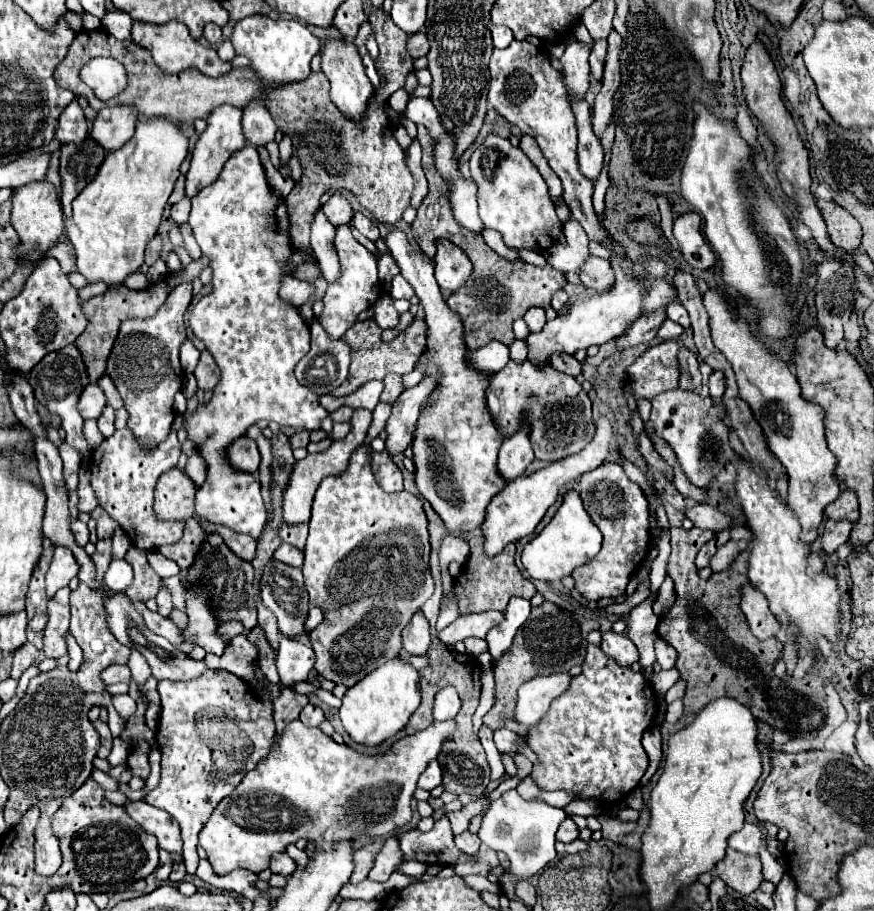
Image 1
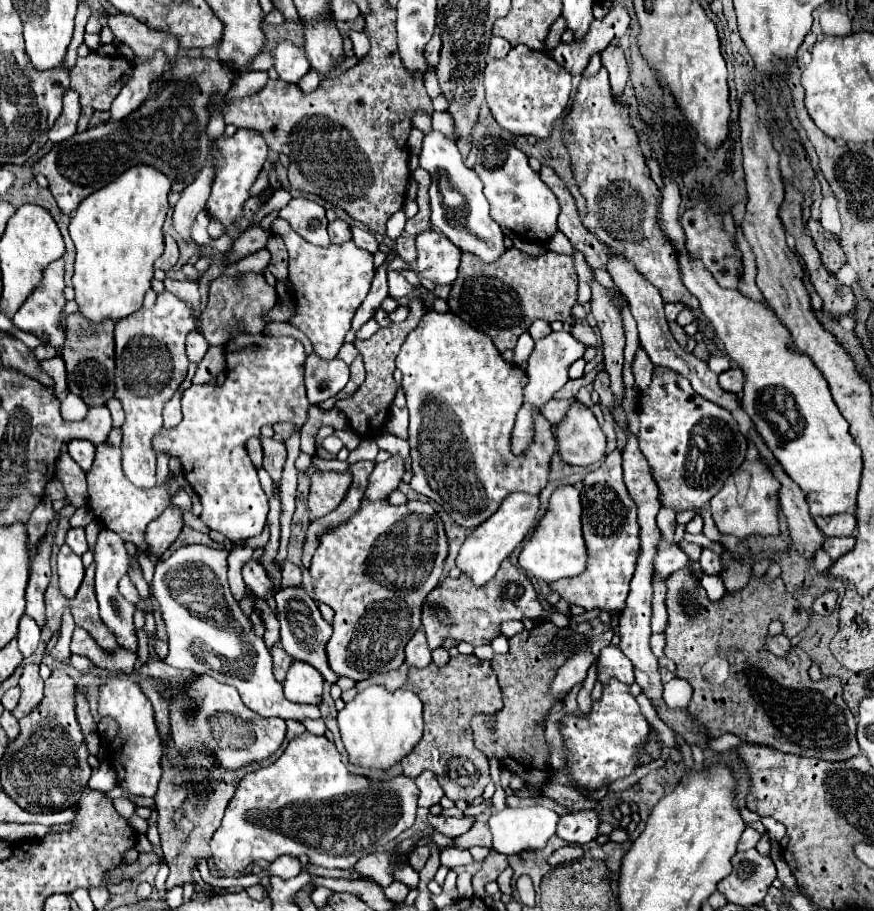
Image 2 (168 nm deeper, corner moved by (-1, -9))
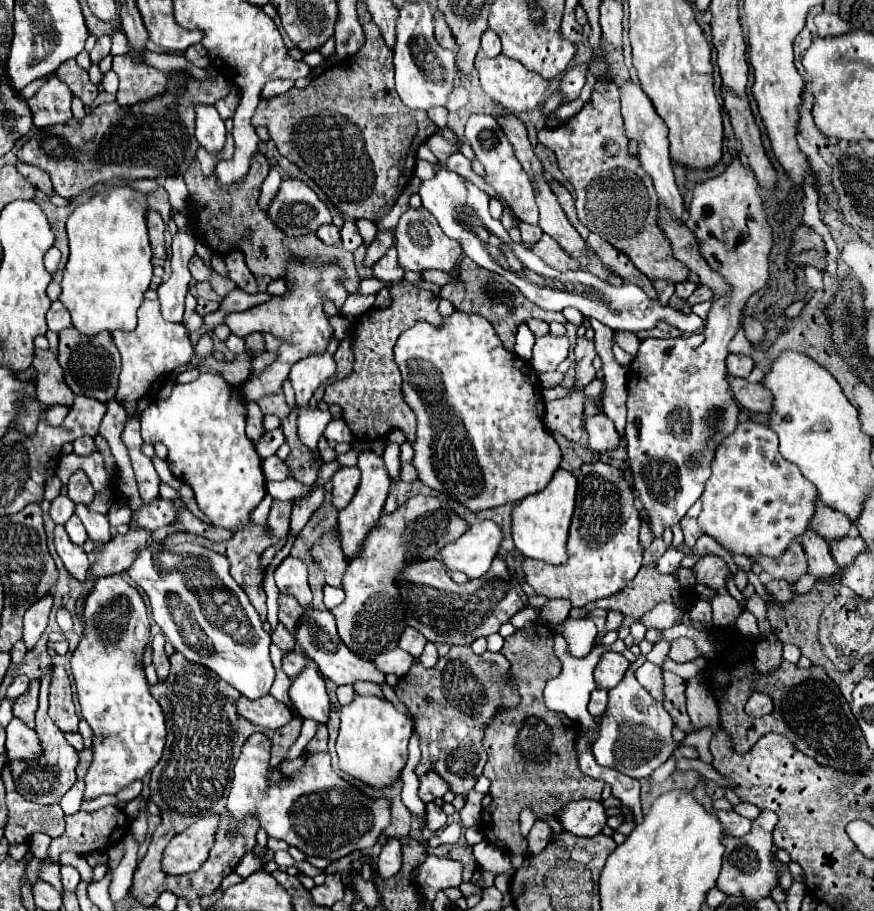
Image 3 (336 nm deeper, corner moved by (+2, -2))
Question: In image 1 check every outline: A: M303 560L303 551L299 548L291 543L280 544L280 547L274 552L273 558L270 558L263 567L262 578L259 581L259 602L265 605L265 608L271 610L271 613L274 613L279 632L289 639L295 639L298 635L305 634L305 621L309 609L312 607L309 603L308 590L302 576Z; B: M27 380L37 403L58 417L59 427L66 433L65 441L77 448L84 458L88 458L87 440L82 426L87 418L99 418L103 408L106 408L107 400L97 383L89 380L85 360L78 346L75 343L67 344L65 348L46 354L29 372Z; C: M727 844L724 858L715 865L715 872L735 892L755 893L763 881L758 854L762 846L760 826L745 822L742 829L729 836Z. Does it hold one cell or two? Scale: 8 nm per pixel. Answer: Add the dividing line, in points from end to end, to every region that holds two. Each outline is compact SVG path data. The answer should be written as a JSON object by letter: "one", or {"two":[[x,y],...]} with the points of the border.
{"A":{"two":[[273,558],[287,563],[300,567]]},"B":{"two":[[90,382],[83,389],[78,401],[78,410],[85,418]]},"C":{"two":[[728,847],[732,847],[741,853],[758,857]]}}

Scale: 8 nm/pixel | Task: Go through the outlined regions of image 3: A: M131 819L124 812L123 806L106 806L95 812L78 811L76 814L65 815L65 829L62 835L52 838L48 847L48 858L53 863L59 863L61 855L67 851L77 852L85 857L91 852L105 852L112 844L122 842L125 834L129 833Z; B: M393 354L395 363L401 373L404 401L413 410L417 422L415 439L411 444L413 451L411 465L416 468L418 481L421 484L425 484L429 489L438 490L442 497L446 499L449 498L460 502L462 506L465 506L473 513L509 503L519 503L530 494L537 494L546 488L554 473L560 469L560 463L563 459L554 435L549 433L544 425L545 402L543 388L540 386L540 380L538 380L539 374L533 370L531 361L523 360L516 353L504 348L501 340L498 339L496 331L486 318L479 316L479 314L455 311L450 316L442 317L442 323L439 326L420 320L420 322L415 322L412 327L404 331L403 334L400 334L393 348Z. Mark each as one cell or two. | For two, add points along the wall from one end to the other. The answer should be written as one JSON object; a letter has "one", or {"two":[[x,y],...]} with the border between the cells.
{"A":"one","B":"one"}

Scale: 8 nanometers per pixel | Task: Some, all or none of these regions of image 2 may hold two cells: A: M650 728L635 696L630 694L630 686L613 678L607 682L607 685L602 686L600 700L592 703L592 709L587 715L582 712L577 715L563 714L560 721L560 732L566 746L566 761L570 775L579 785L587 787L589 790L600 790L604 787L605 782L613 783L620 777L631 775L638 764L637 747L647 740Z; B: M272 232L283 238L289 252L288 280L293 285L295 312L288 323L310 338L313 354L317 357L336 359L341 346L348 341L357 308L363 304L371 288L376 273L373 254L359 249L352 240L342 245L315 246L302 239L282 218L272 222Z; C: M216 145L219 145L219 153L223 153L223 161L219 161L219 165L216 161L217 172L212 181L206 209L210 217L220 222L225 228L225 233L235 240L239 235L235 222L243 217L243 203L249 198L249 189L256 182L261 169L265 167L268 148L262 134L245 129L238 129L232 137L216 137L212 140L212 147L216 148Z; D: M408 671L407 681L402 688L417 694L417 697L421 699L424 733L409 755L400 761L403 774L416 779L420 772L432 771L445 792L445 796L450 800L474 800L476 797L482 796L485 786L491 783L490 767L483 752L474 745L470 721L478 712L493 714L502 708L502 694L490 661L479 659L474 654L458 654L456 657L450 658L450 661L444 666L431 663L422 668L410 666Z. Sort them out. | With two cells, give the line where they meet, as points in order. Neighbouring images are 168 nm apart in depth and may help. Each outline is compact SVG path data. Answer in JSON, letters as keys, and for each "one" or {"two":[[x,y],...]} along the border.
{"A":"one","B":"one","C":"one","D":"one"}

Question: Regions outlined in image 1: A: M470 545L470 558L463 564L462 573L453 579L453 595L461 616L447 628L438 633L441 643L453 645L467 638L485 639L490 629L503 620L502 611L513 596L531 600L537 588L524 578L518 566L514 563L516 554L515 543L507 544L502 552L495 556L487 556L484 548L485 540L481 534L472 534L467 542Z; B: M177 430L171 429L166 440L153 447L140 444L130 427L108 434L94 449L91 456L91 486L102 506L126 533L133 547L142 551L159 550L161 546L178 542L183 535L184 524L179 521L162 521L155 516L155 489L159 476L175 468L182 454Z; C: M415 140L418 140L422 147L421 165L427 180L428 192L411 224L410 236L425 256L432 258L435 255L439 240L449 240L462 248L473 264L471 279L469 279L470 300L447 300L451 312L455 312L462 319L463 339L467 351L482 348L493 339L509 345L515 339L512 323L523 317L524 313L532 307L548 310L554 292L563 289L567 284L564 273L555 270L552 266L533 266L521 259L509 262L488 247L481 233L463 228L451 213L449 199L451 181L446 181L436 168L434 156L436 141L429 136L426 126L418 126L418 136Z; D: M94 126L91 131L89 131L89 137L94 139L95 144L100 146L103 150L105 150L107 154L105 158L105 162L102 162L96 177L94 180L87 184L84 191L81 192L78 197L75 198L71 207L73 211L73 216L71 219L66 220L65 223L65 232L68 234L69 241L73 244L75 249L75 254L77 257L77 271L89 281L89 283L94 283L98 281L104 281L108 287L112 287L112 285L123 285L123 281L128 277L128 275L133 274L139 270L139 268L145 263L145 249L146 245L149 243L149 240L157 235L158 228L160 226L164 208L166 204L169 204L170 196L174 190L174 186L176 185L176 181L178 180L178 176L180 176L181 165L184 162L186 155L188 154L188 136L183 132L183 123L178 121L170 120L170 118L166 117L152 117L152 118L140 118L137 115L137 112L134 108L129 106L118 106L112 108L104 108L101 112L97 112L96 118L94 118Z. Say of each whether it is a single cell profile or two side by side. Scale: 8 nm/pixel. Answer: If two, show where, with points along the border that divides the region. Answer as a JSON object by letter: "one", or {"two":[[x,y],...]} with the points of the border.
{"A":{"two":[[501,612],[490,609],[461,615]]},"B":"one","C":"one","D":{"two":[[139,119],[135,123],[133,134],[118,149],[108,154]]}}

